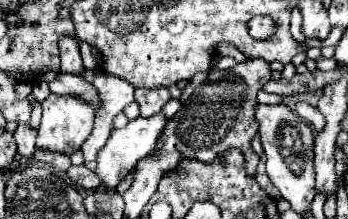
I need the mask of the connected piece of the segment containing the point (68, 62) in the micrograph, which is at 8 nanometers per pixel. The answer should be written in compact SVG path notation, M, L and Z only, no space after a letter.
M64 35L58 39L58 47L60 47L60 71L62 73L82 73L84 65L82 65L82 57L80 57L80 49L78 49L78 39L72 35Z

